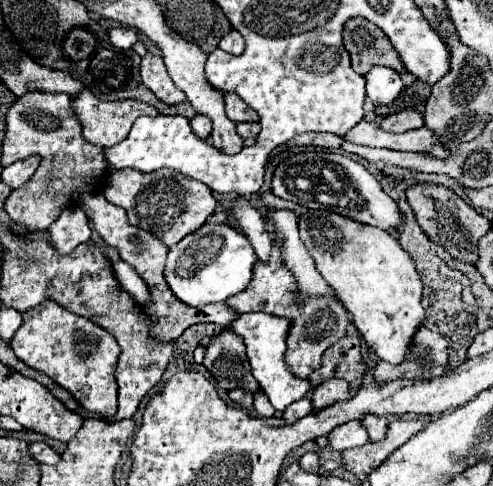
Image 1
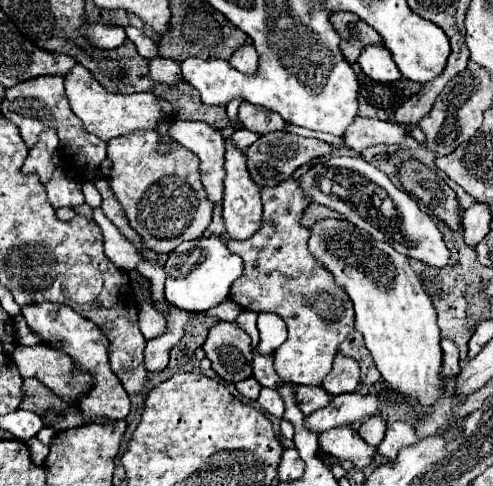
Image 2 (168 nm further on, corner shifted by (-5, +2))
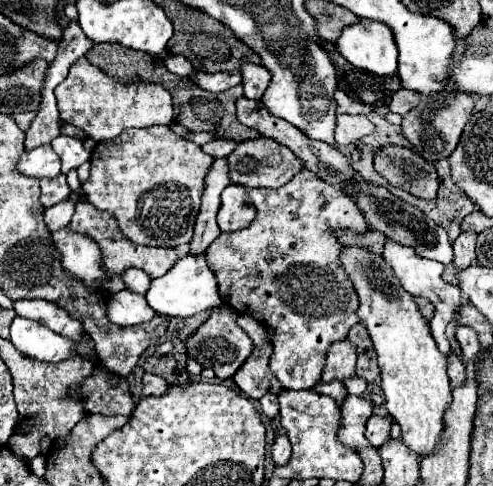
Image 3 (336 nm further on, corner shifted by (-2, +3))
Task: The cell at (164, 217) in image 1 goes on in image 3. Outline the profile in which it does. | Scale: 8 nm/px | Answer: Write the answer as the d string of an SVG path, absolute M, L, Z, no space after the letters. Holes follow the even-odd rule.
M169 127L149 129L125 129L111 141L101 141L91 153L91 177L83 183L87 201L101 211L109 211L117 217L121 231L139 245L153 247L179 247L191 241L195 217L199 213L203 195L203 177L207 175L211 157L201 151L199 145L177 137Z

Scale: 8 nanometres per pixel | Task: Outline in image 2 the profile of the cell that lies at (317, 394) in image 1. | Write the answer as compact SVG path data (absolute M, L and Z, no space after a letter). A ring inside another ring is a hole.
M336 354L336 358L334 358L334 368L332 368L332 372L324 378L322 388L334 398L334 396L338 396L338 394L354 392L358 384L360 384L358 362L352 360L352 358L346 358L346 356L342 356L342 354Z

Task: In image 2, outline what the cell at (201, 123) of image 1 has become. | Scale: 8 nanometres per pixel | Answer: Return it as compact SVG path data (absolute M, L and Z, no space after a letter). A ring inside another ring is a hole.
M176 120L170 126L172 138L192 150L200 158L202 184L208 198L218 204L222 200L222 178L224 178L224 138L218 130L206 122L182 122Z

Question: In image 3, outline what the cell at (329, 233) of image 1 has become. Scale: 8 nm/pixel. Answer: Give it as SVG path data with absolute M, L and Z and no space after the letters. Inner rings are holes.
M343 247L341 263L343 263L341 265L343 271L353 281L355 291L359 295L361 305L359 305L357 315L359 315L361 323L367 325L367 331L375 343L375 349L377 349L379 369L381 369L381 379L383 379L381 387L385 393L385 407L387 407L389 415L393 417L393 421L399 423L401 439L411 449L411 453L415 453L419 459L433 455L441 443L443 429L445 429L443 413L451 405L451 385L449 385L449 377L447 377L447 359L437 349L437 345L431 337L431 331L429 331L429 323L421 317L419 309L415 307L413 297L399 285L391 267L383 261L381 255L375 255L367 249L361 249L361 247Z

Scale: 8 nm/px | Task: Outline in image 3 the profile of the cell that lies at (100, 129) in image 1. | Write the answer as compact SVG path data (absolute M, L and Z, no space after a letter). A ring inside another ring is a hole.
M87 57L75 61L63 83L55 87L59 117L63 123L71 123L87 133L93 141L107 141L117 137L127 127L153 127L169 125L173 121L171 95L163 85L117 79L91 65Z

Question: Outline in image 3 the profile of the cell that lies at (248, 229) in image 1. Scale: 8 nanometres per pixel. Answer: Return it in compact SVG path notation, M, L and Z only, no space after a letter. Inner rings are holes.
M229 185L221 193L221 207L217 213L217 223L223 233L239 231L247 225L251 225L255 217L255 207L247 203L245 187L241 185Z

